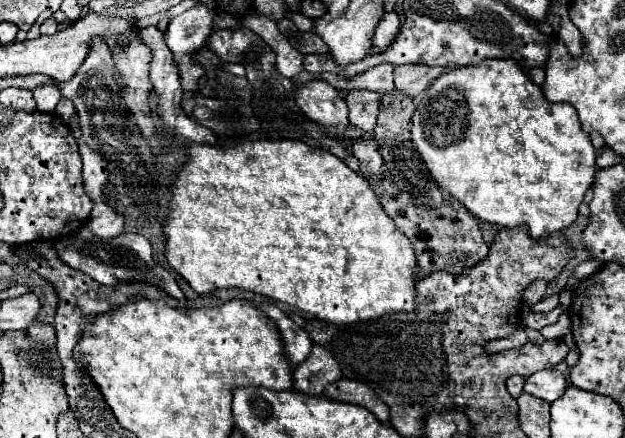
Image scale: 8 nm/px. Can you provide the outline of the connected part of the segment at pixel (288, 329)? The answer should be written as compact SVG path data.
M264 304L264 306L260 306L260 310L264 310L266 316L270 316L276 322L276 326L280 328L290 364L304 362L304 358L308 358L308 352L312 350L312 340L308 338L306 330L300 328L298 324L294 324L280 308L276 308L272 304Z

